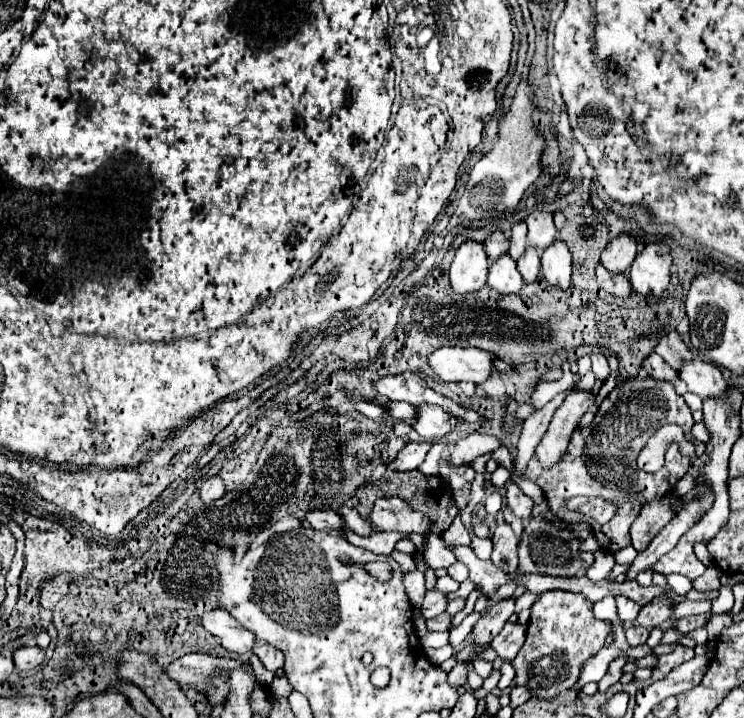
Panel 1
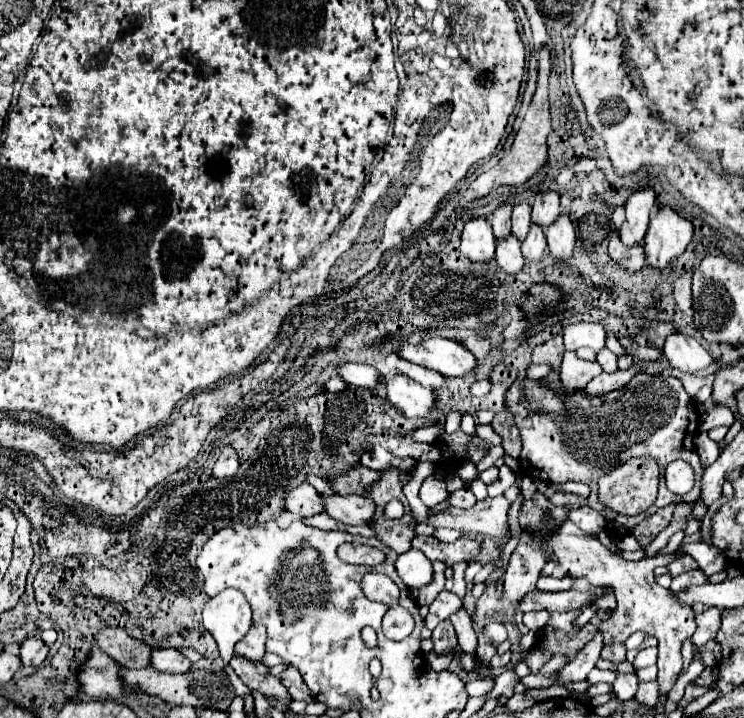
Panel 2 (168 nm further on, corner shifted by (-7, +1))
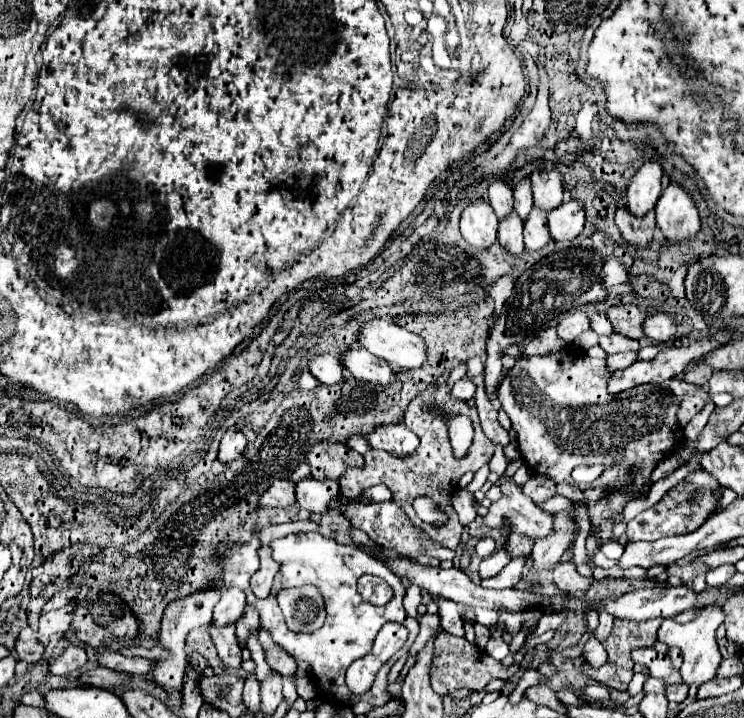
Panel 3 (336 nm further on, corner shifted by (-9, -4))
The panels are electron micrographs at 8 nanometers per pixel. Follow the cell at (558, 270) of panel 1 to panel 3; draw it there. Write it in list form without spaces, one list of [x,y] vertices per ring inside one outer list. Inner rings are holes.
[[[572,199],[562,203],[558,209],[548,213],[548,227],[554,241],[570,243],[584,229],[584,209],[582,203]]]

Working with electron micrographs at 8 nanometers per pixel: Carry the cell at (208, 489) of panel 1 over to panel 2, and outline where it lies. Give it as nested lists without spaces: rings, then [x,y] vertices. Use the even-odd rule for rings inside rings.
[[[224,446],[212,474],[218,478],[226,478],[226,476],[232,476],[236,470],[238,470],[238,454],[232,446]]]

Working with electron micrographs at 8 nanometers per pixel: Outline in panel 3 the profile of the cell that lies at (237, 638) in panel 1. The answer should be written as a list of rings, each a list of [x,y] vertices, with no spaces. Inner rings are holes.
[[[222,589],[222,599],[214,607],[212,625],[216,629],[224,629],[228,625],[236,625],[238,619],[244,615],[246,597],[240,593],[240,589]]]

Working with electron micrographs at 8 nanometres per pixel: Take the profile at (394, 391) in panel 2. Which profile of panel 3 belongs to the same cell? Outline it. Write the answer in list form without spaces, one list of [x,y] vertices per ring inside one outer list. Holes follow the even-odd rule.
[[[352,343],[352,347],[342,355],[342,363],[356,379],[366,381],[366,383],[388,387],[398,377],[398,373],[394,371],[392,365],[388,365],[384,359],[368,353],[358,343]]]

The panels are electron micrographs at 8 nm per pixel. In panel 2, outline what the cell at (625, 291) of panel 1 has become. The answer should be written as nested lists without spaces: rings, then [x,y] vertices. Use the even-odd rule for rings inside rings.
[[[612,230],[612,234],[610,234],[608,252],[610,252],[612,260],[618,266],[626,268],[626,270],[640,270],[646,264],[646,254],[644,254],[642,244],[632,246],[632,248],[624,246],[622,240],[620,240],[620,236],[618,236],[618,230]]]

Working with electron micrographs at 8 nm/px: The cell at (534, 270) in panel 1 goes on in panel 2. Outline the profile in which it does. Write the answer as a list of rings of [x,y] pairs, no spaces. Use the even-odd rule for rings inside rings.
[[[530,224],[530,232],[526,236],[526,240],[522,240],[522,254],[524,258],[530,260],[540,260],[542,254],[546,250],[546,236],[544,236],[544,228],[538,224]]]

